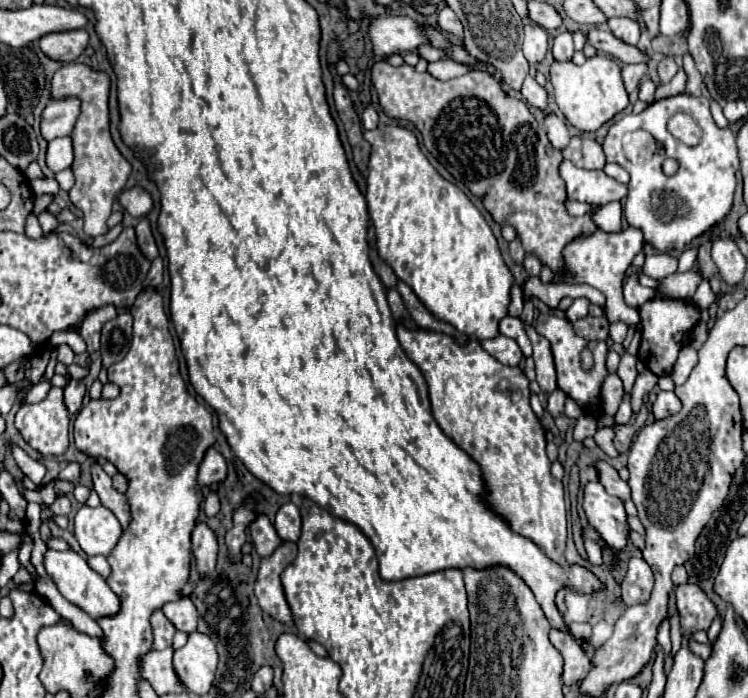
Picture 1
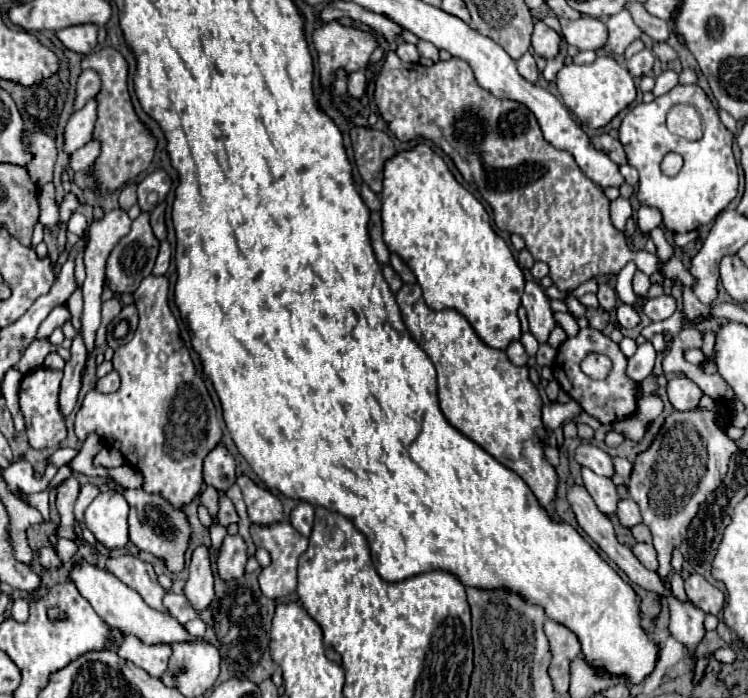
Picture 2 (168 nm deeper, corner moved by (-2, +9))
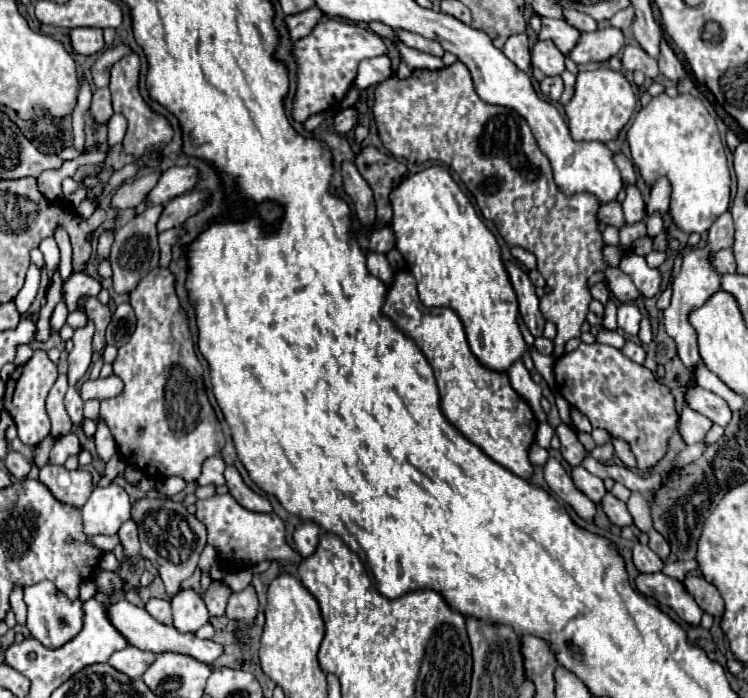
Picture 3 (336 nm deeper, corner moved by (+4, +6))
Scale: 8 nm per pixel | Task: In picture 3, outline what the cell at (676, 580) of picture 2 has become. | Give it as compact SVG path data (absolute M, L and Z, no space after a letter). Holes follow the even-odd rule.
M672 561L672 563L664 565L662 573L666 573L666 575L682 581L686 577L686 573L690 573L690 569L696 569L696 567L698 567L696 561Z

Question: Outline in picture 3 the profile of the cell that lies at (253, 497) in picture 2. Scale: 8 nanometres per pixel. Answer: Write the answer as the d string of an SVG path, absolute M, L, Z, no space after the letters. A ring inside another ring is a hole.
M228 465L228 467L226 467L224 477L226 477L226 485L228 485L228 489L230 489L230 495L232 495L242 507L246 507L246 509L250 509L250 511L256 511L256 513L272 513L270 501L268 501L266 497L254 493L254 491L242 481L242 477L240 477L240 473L238 473L238 469L236 469L234 465Z

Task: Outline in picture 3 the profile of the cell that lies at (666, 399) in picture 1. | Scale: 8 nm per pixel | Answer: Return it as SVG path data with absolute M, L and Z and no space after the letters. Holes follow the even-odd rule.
M686 387L686 399L694 411L706 415L712 423L720 427L726 427L730 423L732 411L728 403L722 397L714 395L712 391L706 391L702 387Z

